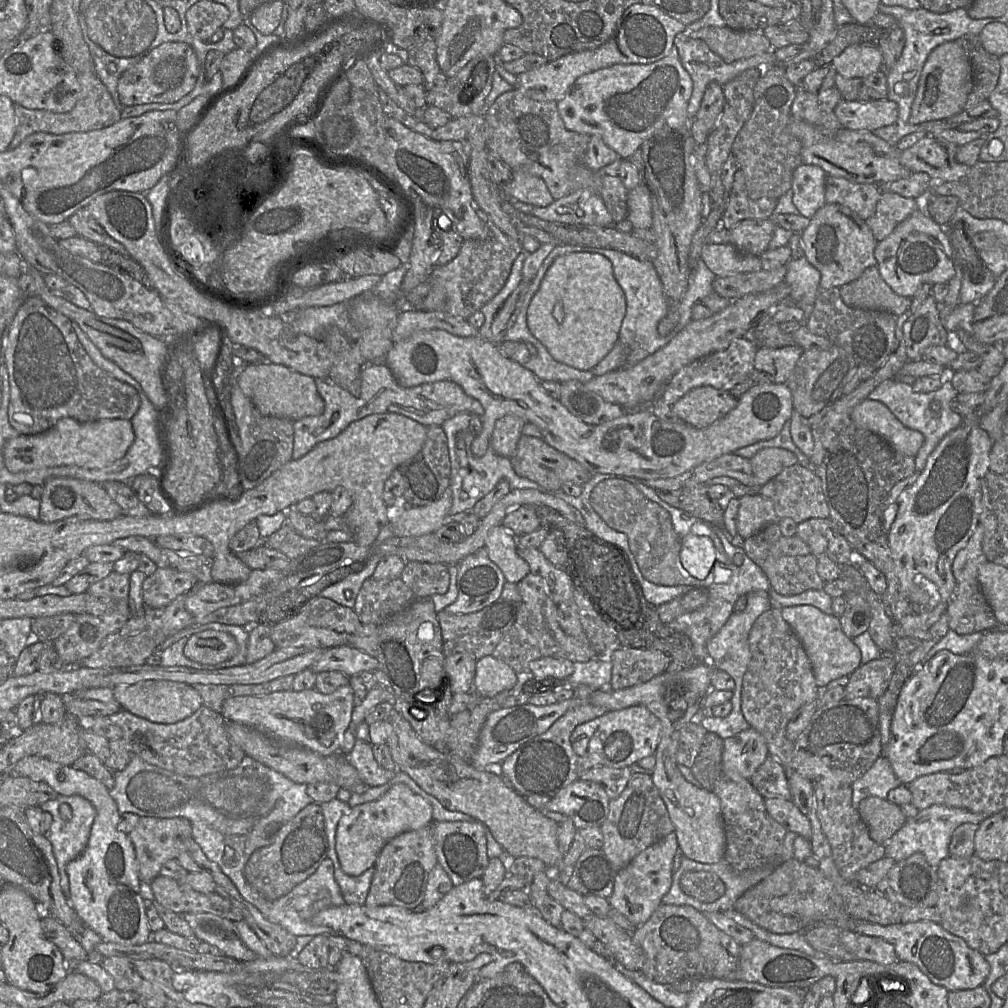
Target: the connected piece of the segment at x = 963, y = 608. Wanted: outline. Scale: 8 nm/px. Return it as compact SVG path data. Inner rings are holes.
M978 523L977 528L970 537L966 547L957 553L952 564L955 588L949 598L946 612L948 614L949 629L959 635L973 634L999 625L978 582L978 569L987 562L987 558L982 549L983 534L983 527Z

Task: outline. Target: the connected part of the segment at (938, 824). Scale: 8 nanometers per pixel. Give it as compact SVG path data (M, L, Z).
M932 805L919 810L917 815L907 819L905 824L886 843L886 857L898 862L915 853L922 853L929 865L936 869L944 858L949 857L948 846L953 831L964 823L980 824L985 818L985 815L944 805Z

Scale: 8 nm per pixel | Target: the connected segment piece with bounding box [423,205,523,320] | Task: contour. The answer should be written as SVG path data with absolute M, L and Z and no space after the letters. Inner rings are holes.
M477 205L475 211L489 227L490 237L484 240L464 240L458 255L453 260L434 268L428 279L429 292L423 301L423 310L444 312L467 320L474 312L480 311L505 285L514 260L523 250L521 240L508 236L496 227Z

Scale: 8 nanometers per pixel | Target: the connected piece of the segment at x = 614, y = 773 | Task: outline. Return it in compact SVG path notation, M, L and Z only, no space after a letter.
M608 766L594 767L584 771L579 780L592 781L600 784L612 800L617 798L626 788L632 771L630 767L611 768Z

